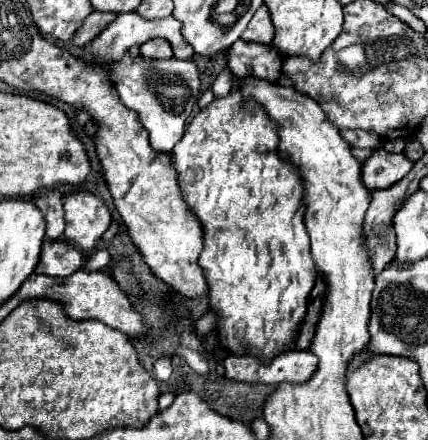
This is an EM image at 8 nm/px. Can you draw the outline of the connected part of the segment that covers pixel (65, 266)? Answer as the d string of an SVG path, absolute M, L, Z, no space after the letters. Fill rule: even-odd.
M45 239L35 273L53 275L53 277L69 277L77 269L81 269L83 261L85 261L85 255L77 251L75 247L71 247L69 243Z

